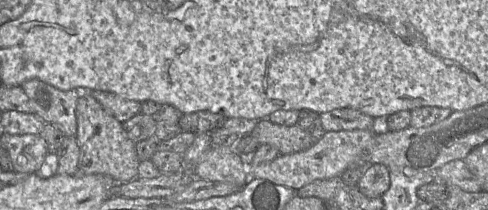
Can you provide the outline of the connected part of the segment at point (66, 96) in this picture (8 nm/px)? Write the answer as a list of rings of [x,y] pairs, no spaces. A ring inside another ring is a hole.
[[[31,79],[21,86],[29,98],[33,113],[45,123],[55,125],[67,137],[77,135],[76,107],[82,90],[60,90],[39,79]]]

